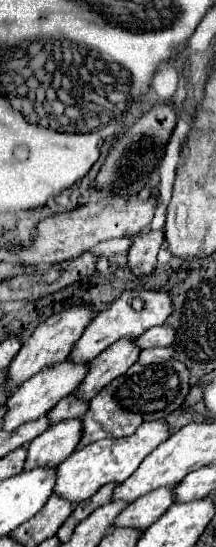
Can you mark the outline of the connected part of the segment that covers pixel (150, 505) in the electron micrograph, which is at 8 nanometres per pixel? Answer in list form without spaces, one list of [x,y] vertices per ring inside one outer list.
[[[160,488],[160,490],[152,490],[140,498],[136,498],[134,502],[128,504],[128,508],[124,508],[124,512],[120,512],[112,524],[112,528],[136,528],[136,530],[144,530],[148,528],[148,524],[152,524],[152,520],[160,518],[172,504],[172,490],[170,488]]]

